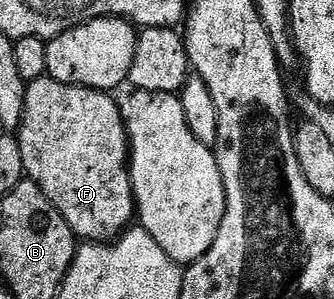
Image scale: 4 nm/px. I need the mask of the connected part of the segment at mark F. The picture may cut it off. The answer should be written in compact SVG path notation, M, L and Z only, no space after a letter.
M48 76L28 83L25 88L25 115L19 137L28 181L35 183L51 204L67 220L78 239L112 242L130 229L135 218L133 181L129 179L129 135L121 119L121 107L112 93L69 86Z

